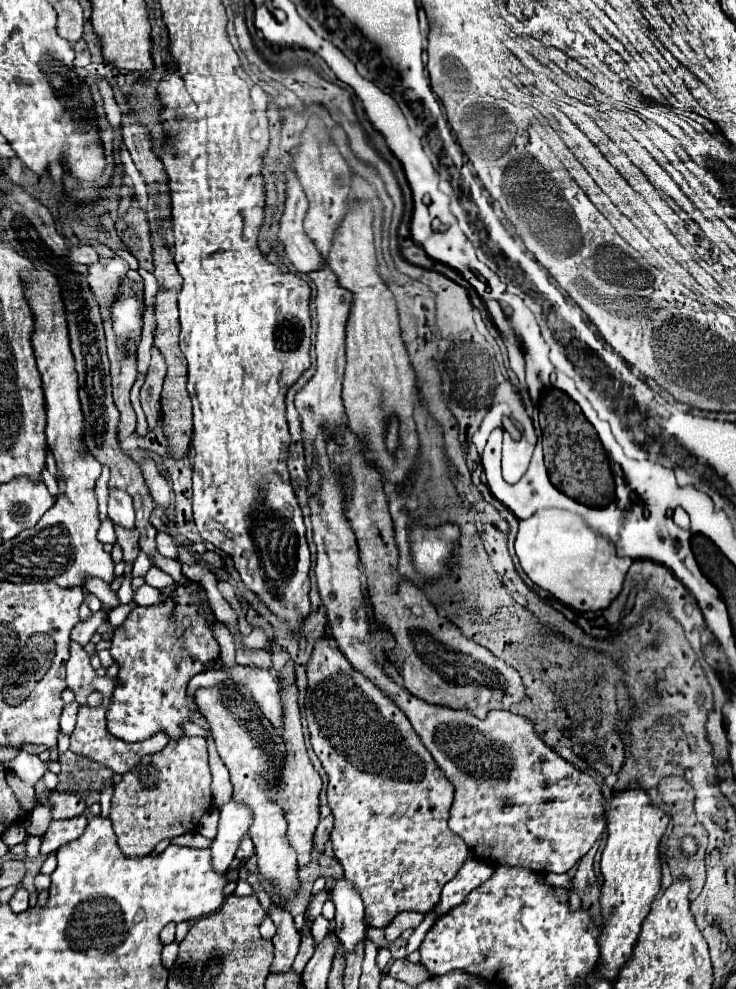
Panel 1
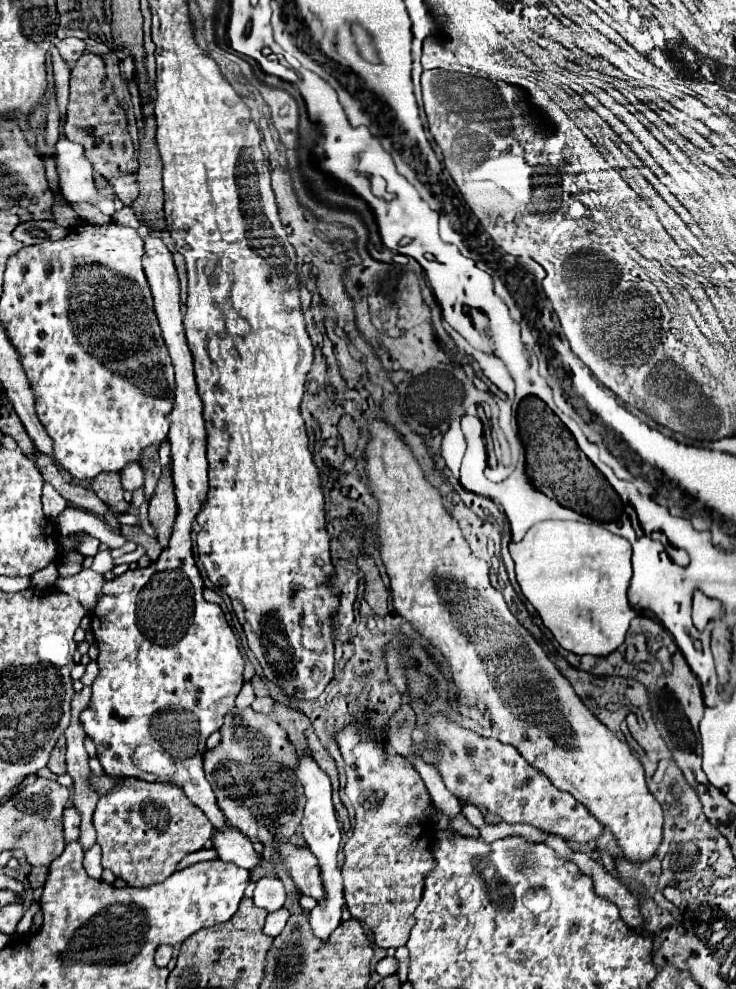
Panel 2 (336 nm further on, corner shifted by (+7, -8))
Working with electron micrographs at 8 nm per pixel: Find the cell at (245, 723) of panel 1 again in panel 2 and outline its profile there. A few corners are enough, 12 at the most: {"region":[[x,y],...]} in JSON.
{"region":[[230,712],[204,756],[226,820],[262,844],[302,820],[296,750]]}

